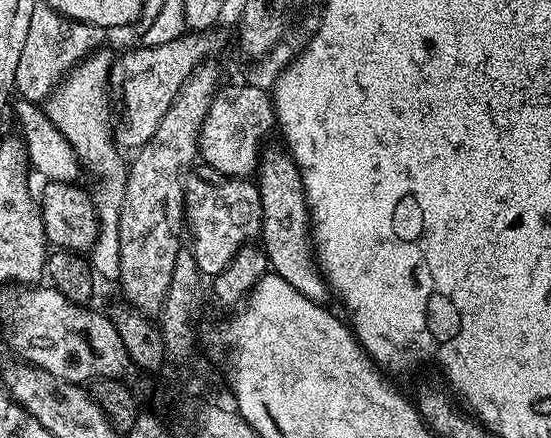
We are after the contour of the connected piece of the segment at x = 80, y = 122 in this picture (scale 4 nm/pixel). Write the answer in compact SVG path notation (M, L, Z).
M96 52L83 59L67 77L55 87L55 91L45 103L45 111L52 124L65 136L79 157L82 169L87 170L95 178L103 178L103 183L93 190L95 208L99 217L99 231L93 251L93 268L101 268L108 272L118 270L113 262L113 254L117 248L113 244L113 236L119 234L119 224L113 224L113 216L121 216L123 203L123 185L127 182L126 161L119 159L120 147L113 141L113 121L111 122L111 106L107 103L109 83L111 80L112 55Z

